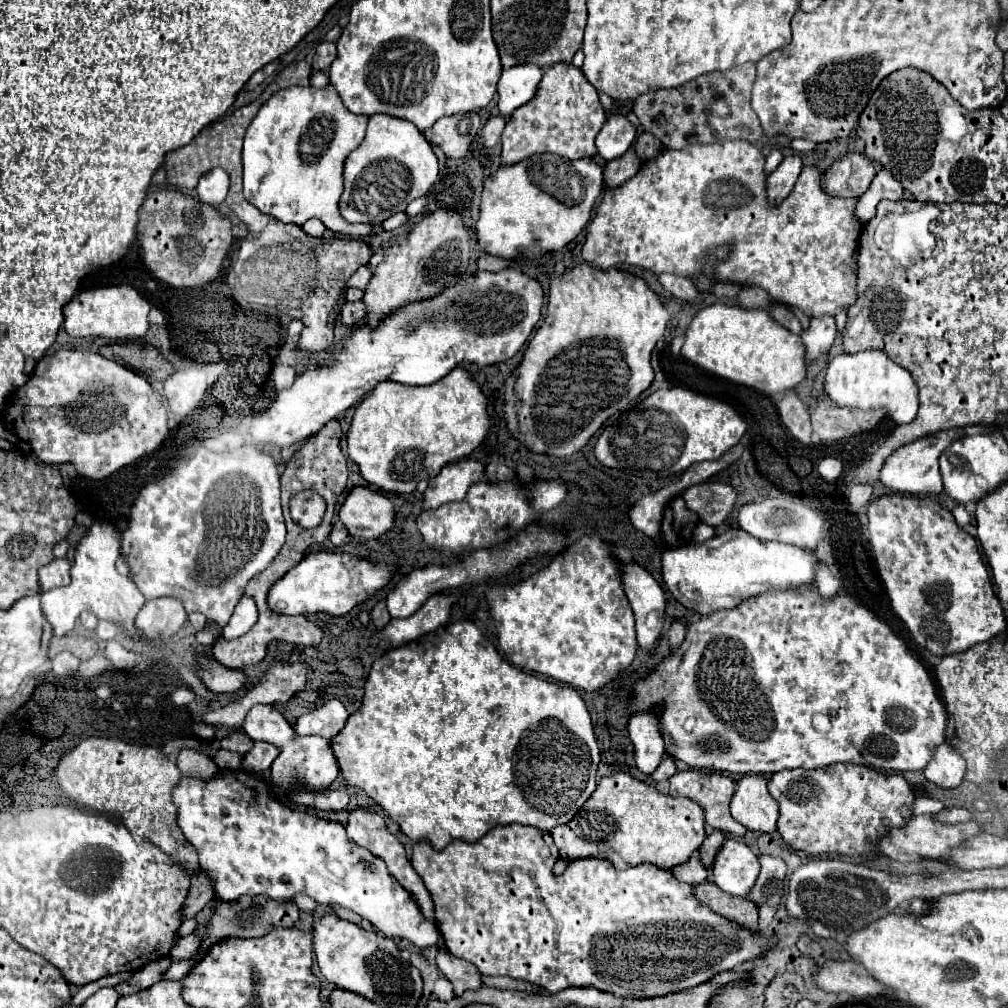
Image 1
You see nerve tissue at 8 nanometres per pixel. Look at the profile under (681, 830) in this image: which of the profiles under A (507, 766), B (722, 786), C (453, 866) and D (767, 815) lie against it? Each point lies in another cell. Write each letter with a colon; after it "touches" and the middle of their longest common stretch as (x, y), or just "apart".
A: touches (580, 808)
B: touches (696, 803)
C: touches (621, 869)
D: apart

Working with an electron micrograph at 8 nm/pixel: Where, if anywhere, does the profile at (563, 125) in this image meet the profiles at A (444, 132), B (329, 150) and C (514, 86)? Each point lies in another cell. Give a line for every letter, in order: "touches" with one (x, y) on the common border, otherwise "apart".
A: apart
B: apart
C: touches (532, 98)

